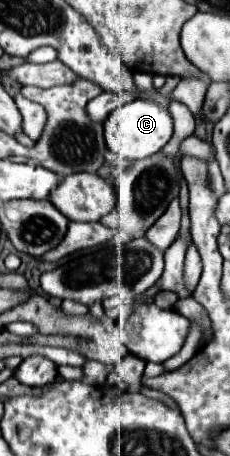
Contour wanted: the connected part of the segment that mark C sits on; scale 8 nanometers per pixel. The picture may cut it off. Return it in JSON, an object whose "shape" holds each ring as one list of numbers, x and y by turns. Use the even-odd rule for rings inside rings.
{"shape":[[135,99,115,109,111,117,107,117,103,127,105,127,107,147,111,149,111,153,115,157,129,159,129,161,137,161,137,159,155,155,157,151,161,151,167,145,167,141,173,135,173,119,169,111,151,99]]}

